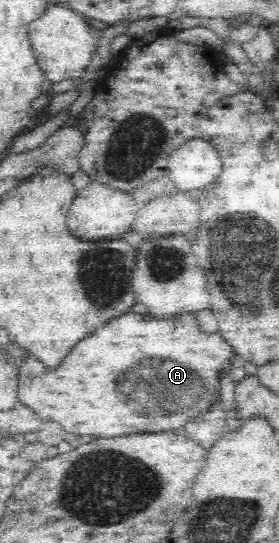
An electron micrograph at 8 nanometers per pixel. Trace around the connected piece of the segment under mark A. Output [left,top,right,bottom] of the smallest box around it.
[18,311,236,439]

